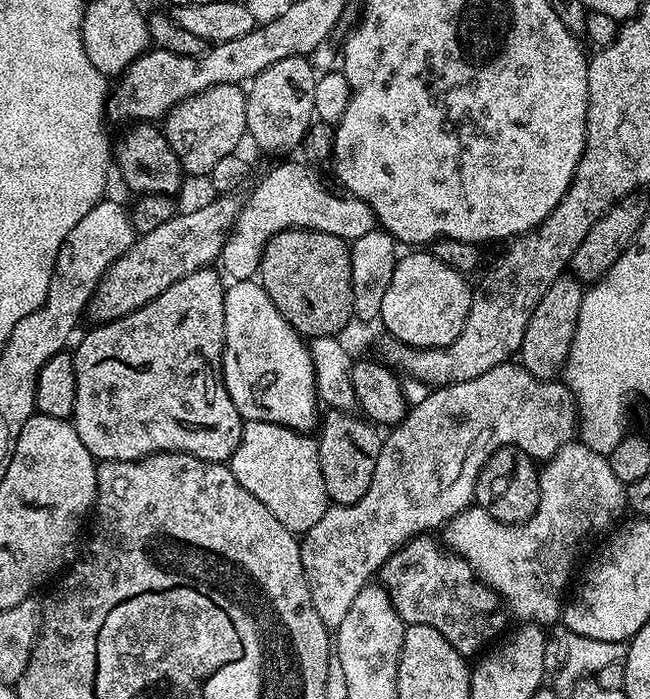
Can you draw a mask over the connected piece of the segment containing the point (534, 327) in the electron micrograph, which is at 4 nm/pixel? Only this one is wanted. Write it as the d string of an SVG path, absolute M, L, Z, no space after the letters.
M561 274L550 285L542 298L534 306L534 310L530 314L530 322L526 322L526 334L522 334L522 346L518 353L519 363L525 368L529 374L535 376L536 379L545 382L551 381L553 378L561 375L564 363L568 357L568 351L572 345L574 330L578 320L578 310L580 303L584 297L585 289L582 287L581 281L577 280L571 274Z

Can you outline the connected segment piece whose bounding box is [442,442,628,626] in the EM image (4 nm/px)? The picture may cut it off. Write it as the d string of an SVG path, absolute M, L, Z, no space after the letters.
M582 442L566 443L553 454L551 460L543 461L538 479L540 497L529 520L523 520L520 524L507 524L491 516L485 508L469 506L457 512L443 525L442 540L448 551L463 558L474 569L477 578L496 591L503 607L511 615L513 612L517 621L549 626L548 624L555 620L557 623L561 619L566 593L569 591L568 579L572 576L572 567L576 564L576 555L584 540L599 532L607 533L621 519L619 516L628 508L628 494L626 485L614 474L611 459L590 450Z

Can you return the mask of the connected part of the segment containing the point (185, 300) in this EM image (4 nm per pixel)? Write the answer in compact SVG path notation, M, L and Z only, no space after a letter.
M189 274L181 277L180 280L175 280L174 283L169 285L168 288L162 290L162 294L158 294L148 304L143 304L141 308L136 308L134 311L128 313L127 316L119 316L116 320L109 320L107 322L97 323L96 328L92 328L84 337L80 340L80 345L77 346L76 352L71 353L72 365L74 366L74 382L76 383L76 393L74 394L74 406L72 407L72 415L70 417L70 423L72 429L78 434L78 438L82 442L82 446L86 446L86 450L91 454L92 459L97 462L103 462L105 460L141 460L142 457L149 455L154 452L185 452L190 454L194 458L199 460L215 460L219 461L220 456L220 400L222 404L222 396L218 391L218 368L214 363L219 361L220 352L224 349L224 301L222 299L221 289L216 289L216 280L212 276L204 276L208 274Z

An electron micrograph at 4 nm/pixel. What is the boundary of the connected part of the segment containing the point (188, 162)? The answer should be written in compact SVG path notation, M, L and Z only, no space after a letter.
M219 84L187 96L168 109L163 117L162 135L169 149L180 160L185 173L206 174L214 162L237 151L236 143L245 135L244 98L246 92L240 84Z

